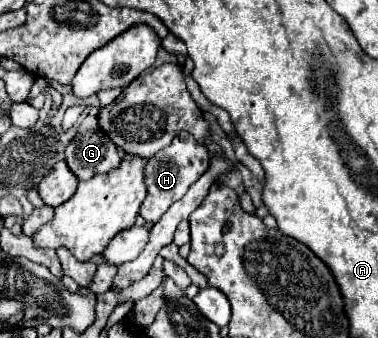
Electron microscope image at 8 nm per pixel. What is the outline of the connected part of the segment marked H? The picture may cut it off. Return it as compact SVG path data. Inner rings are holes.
M178 133L178 137L174 137L174 141L166 149L160 149L154 157L146 159L146 199L140 205L140 217L150 225L158 223L160 217L168 211L168 207L180 197L184 197L188 187L208 169L208 165L208 149L198 143L190 133Z

